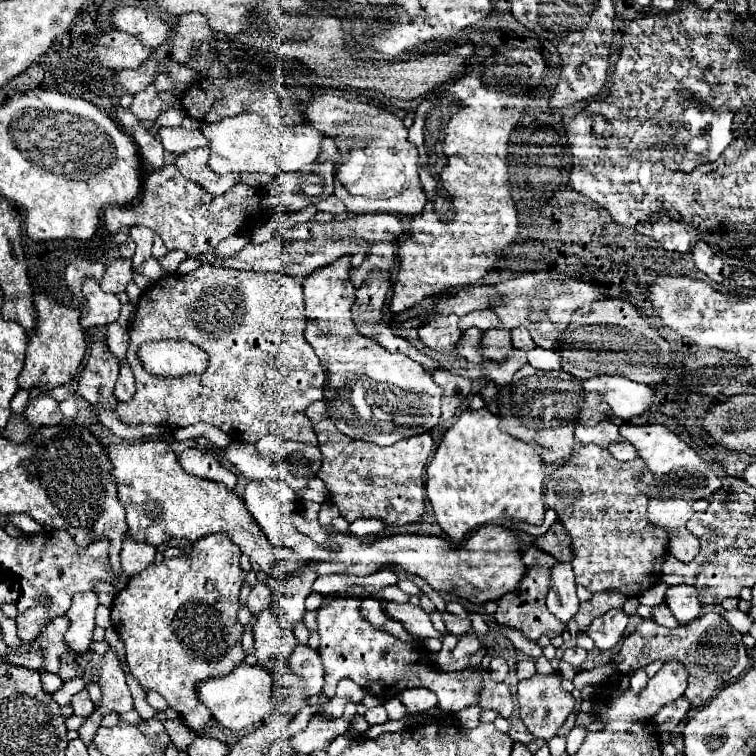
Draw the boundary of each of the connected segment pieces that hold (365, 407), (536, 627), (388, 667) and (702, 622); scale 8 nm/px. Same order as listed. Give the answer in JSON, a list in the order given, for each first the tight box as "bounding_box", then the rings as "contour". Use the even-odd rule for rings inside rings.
[{"bounding_box":[246,242,443,446],"contour":[[[252,242],[247,244],[246,246],[255,246],[255,250],[247,256],[252,260],[249,262],[253,262],[252,269],[257,270],[257,272],[269,272],[269,282],[273,282],[273,278],[275,278],[275,274],[279,274],[277,278],[281,280],[283,278],[283,294],[287,296],[287,298],[303,298],[304,302],[304,293],[305,292],[305,314],[307,314],[307,328],[305,328],[305,340],[313,346],[313,350],[315,350],[315,354],[319,356],[319,360],[321,360],[321,364],[323,364],[323,368],[325,368],[325,376],[327,376],[327,386],[325,386],[325,402],[327,402],[327,414],[331,416],[331,420],[335,422],[335,426],[337,426],[337,430],[339,432],[343,432],[343,434],[347,434],[349,438],[359,438],[359,440],[367,440],[367,442],[375,442],[377,446],[391,446],[391,444],[395,444],[397,440],[403,440],[405,436],[413,436],[413,434],[419,434],[419,432],[429,432],[437,422],[439,422],[439,416],[441,416],[441,410],[439,410],[439,400],[441,400],[441,396],[443,396],[443,388],[441,386],[437,386],[435,382],[433,382],[433,378],[431,378],[431,374],[421,366],[421,364],[417,364],[417,362],[413,362],[409,356],[405,356],[403,352],[389,352],[387,348],[383,348],[381,344],[377,344],[375,340],[371,340],[371,338],[367,338],[367,336],[361,336],[359,334],[359,330],[357,330],[357,326],[355,326],[355,322],[351,320],[351,306],[355,304],[355,292],[357,292],[357,288],[353,286],[353,282],[351,282],[351,278],[349,278],[349,268],[351,268],[351,256],[343,256],[343,258],[339,258],[337,262],[333,262],[333,264],[327,264],[327,266],[323,266],[323,268],[319,268],[319,270],[315,270],[313,274],[309,274],[307,276],[307,280],[305,280],[305,284],[302,286],[302,280],[304,278],[299,278],[299,276],[293,276],[293,274],[287,274],[287,272],[283,272],[285,270],[285,266],[287,266],[287,260],[293,260],[295,256],[303,256],[303,255],[291,255],[289,253],[281,254],[278,260],[270,260],[270,242],[265,242],[259,245],[255,245]],[[415,414],[419,414],[421,416],[421,420],[417,422],[417,424],[413,424],[411,420],[405,420],[405,416],[415,416]]]},{"bounding_box":[495,548,565,640],"contour":[[[527,548],[527,550],[523,550],[523,562],[529,568],[530,573],[528,571],[523,582],[519,582],[519,590],[513,590],[511,594],[505,594],[503,598],[499,598],[499,602],[497,602],[499,608],[495,612],[495,620],[499,624],[521,630],[529,640],[537,640],[543,634],[547,634],[549,638],[561,636],[565,630],[565,624],[559,622],[557,618],[553,618],[553,614],[547,610],[547,604],[545,604],[545,596],[547,596],[551,582],[551,564],[555,564],[555,558],[543,550]]]},{"bounding_box":[317,596,487,714],"contour":[[[345,596],[329,606],[321,606],[317,614],[317,624],[321,636],[319,652],[323,660],[325,684],[322,694],[325,697],[334,697],[338,682],[344,678],[351,678],[361,688],[383,700],[397,696],[405,688],[426,687],[437,694],[437,706],[445,712],[455,714],[471,704],[477,704],[477,692],[481,690],[480,664],[487,654],[486,646],[481,646],[468,665],[474,669],[472,676],[460,680],[455,675],[435,670],[435,663],[431,660],[430,653],[427,654],[427,650],[407,646],[401,640],[393,638],[389,632],[377,630],[367,620],[363,620],[359,616],[359,596]]]},{"bounding_box":[613,612,747,708],"contour":[[[709,612],[695,618],[695,622],[689,622],[675,630],[659,626],[653,620],[645,620],[629,634],[629,638],[625,638],[621,650],[613,656],[613,662],[619,664],[621,674],[633,674],[637,668],[647,666],[653,660],[677,660],[689,668],[691,678],[685,696],[689,698],[691,706],[697,708],[707,704],[717,694],[717,690],[739,680],[743,670],[747,668],[747,650],[741,634],[733,630],[719,612]]]}]

